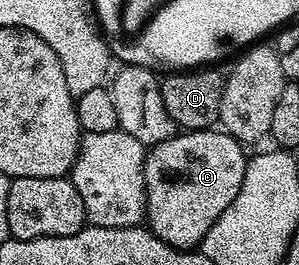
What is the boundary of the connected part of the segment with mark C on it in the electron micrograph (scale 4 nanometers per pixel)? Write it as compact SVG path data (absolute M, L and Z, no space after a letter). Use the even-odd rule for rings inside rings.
M186 130L181 134L175 134L171 140L153 145L147 151L146 161L144 162L144 186L146 187L146 215L144 220L154 236L160 238L166 244L171 244L173 248L197 249L202 243L204 234L208 234L208 230L212 230L212 222L216 218L220 218L220 214L224 214L224 210L228 210L228 206L232 206L232 198L236 198L236 194L240 194L240 186L244 182L244 170L248 159L247 153L244 154L242 151L244 151L243 145L233 136L228 135L225 130Z

